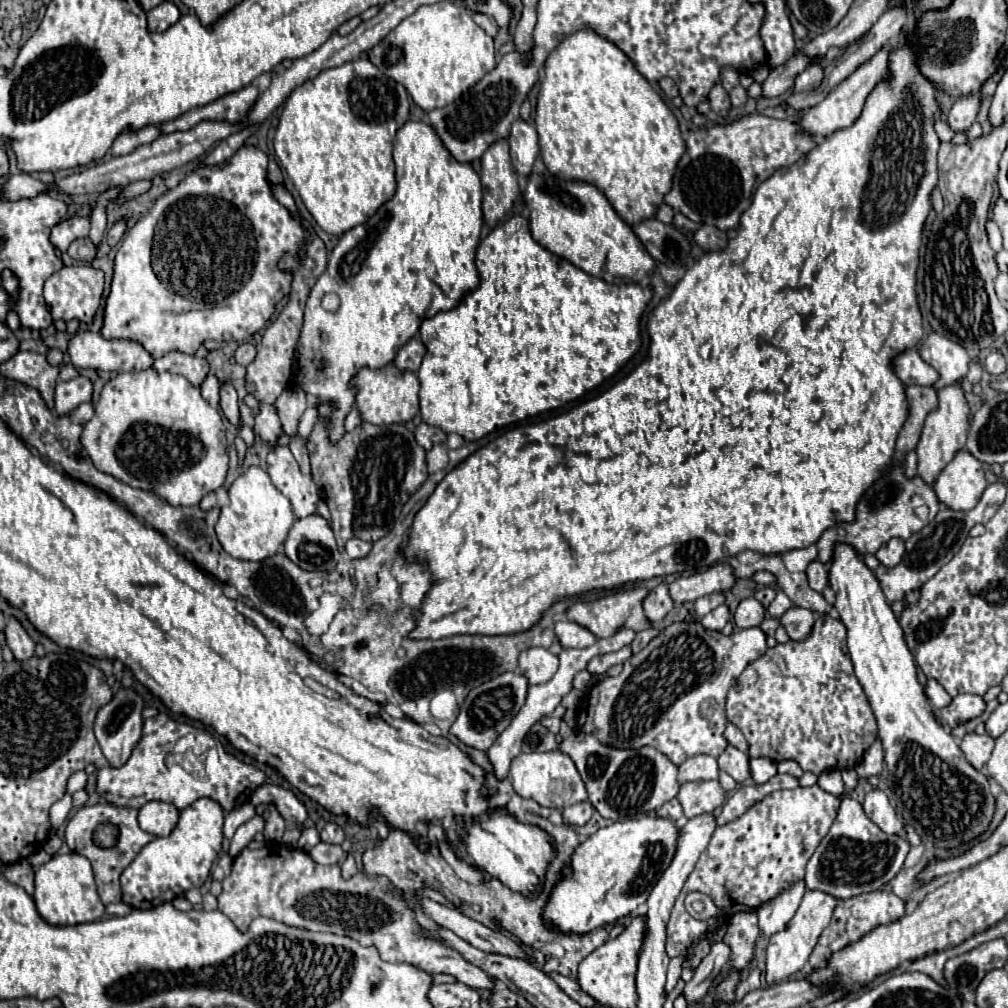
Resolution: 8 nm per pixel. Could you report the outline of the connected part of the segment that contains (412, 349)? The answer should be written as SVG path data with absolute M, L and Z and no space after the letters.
M414 336L414 338L398 352L394 364L398 364L398 368L402 368L402 370L418 372L424 356L426 356L426 346L424 346L424 342L422 342L418 336Z

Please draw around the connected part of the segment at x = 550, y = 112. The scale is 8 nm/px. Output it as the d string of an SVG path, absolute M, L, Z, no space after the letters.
M592 28L566 36L546 58L546 74L538 92L534 122L540 136L540 156L546 168L566 180L580 180L596 186L630 226L656 214L664 194L672 186L676 164L686 150L678 120L660 94L614 42Z

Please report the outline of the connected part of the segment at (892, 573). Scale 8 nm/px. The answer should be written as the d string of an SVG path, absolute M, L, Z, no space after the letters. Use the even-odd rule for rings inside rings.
M1002 482L996 484L988 484L988 488L984 490L980 502L976 504L974 510L968 512L954 512L948 508L940 508L938 516L920 532L916 532L914 536L910 536L910 540L906 540L906 560L902 564L898 564L898 568L886 568L886 566L878 566L874 570L874 576L878 578L882 592L886 596L888 602L894 600L902 600L906 596L906 592L910 592L912 588L920 588L926 580L930 580L946 562L952 560L954 552L958 552L964 544L964 540L968 538L968 532L976 526L976 524L984 524L984 514L992 512L996 514L996 510L1002 506L1002 500L1006 496L1006 486Z

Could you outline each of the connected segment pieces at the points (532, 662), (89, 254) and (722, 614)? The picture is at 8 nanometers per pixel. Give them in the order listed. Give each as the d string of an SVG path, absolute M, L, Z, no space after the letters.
M528 648L520 654L518 672L528 678L530 684L548 682L558 670L558 656L546 648Z
M78 238L70 244L68 248L70 258L74 258L76 262L92 262L96 256L96 246L92 244L90 238Z
M722 604L722 606L718 606L716 610L712 610L710 614L706 614L700 622L702 622L702 626L704 628L708 628L708 630L722 630L724 626L726 626L726 622L730 620L730 612L728 612L728 606L726 604Z

